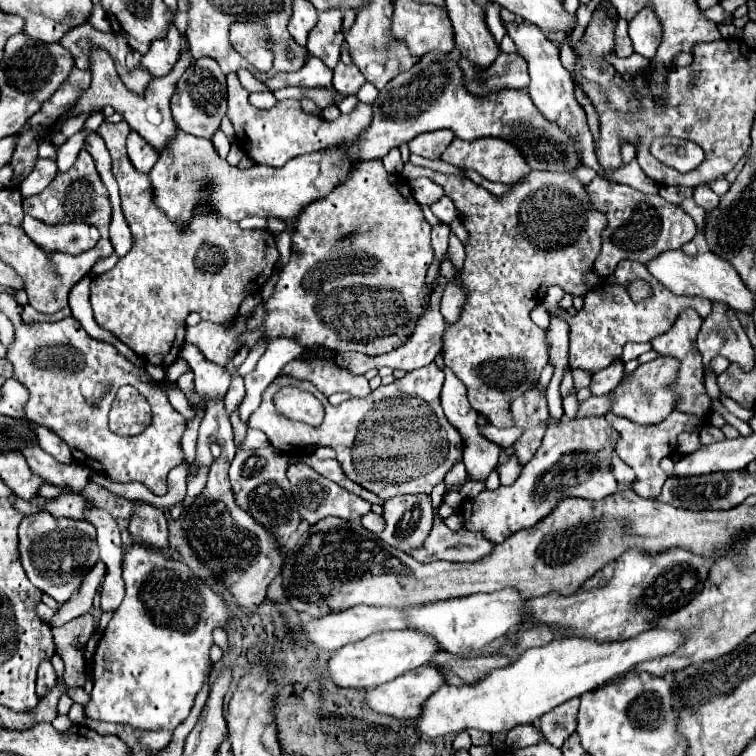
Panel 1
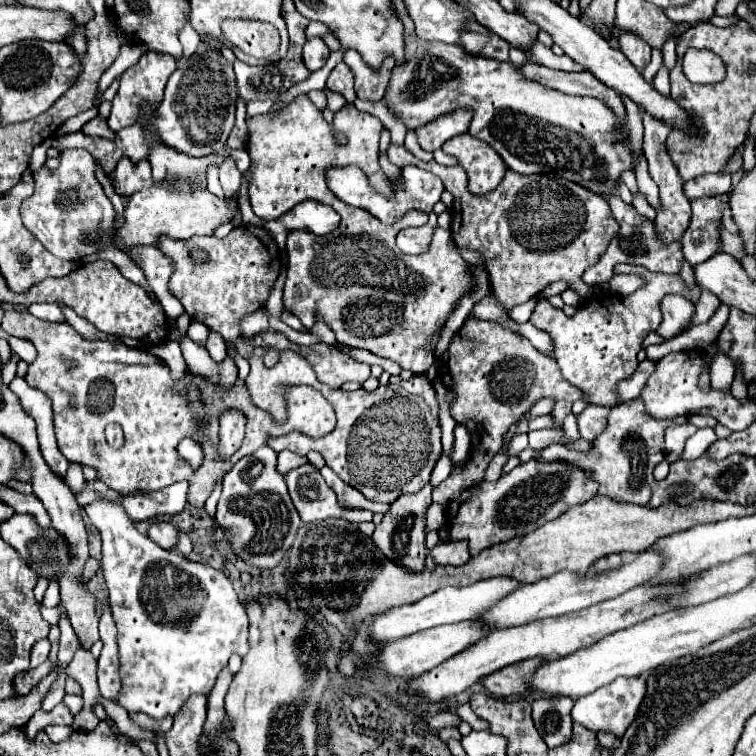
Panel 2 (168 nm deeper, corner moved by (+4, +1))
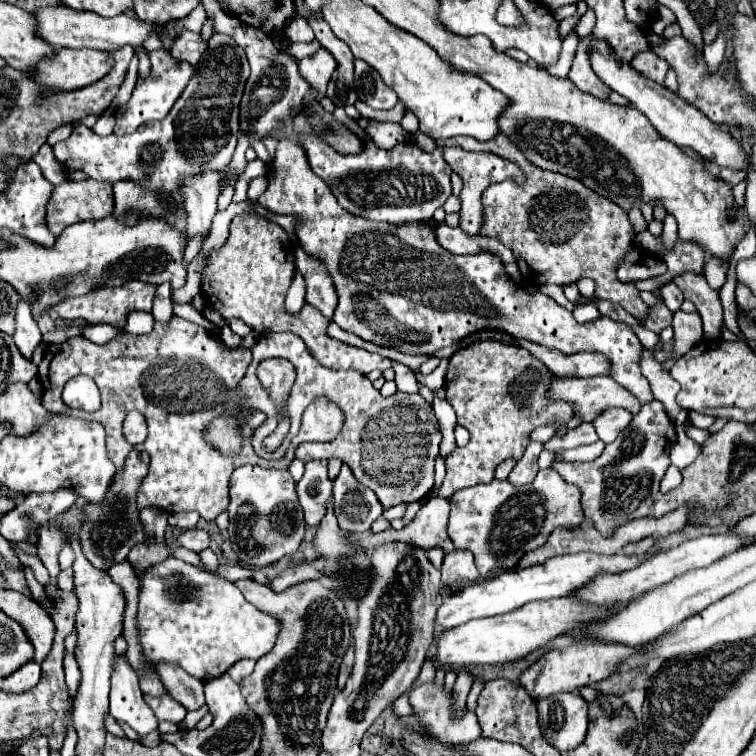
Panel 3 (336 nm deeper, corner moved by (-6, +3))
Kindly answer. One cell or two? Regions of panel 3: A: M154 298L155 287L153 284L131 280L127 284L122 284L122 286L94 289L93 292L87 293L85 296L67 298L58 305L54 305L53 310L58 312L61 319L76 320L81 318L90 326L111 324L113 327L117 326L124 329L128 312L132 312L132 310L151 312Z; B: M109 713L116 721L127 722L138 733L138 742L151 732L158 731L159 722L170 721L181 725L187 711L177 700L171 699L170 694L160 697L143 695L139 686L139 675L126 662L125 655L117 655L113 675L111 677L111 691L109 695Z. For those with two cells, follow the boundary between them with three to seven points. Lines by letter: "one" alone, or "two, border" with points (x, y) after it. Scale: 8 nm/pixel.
A: one
B: two, border (145, 695), (144, 700), (159, 721)

